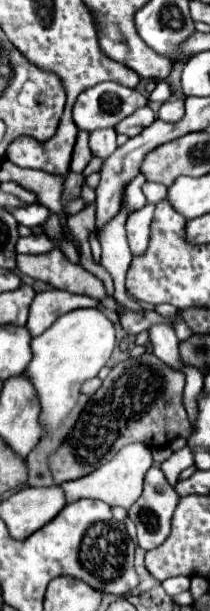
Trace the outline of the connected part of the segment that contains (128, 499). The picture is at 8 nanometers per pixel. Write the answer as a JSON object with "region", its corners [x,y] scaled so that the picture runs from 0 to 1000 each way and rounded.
{"region":[[[667,725],[600,728],[600,732],[581,732],[552,741],[552,748],[533,755],[514,755],[505,761],[486,761],[467,771],[410,777],[390,784],[305,791],[295,800],[314,807],[314,820],[324,823],[352,823],[371,817],[410,817],[419,813],[419,817],[476,817],[476,820],[514,823],[524,830],[590,830],[590,833],[610,833],[667,813],[686,777],[695,777],[695,771],[724,761],[733,761],[733,751],[724,751],[705,732],[686,732]]]}

